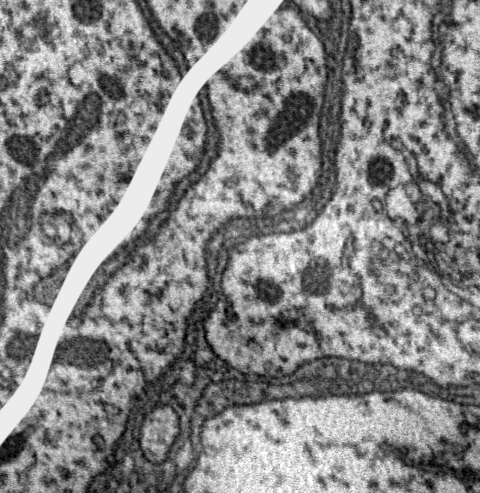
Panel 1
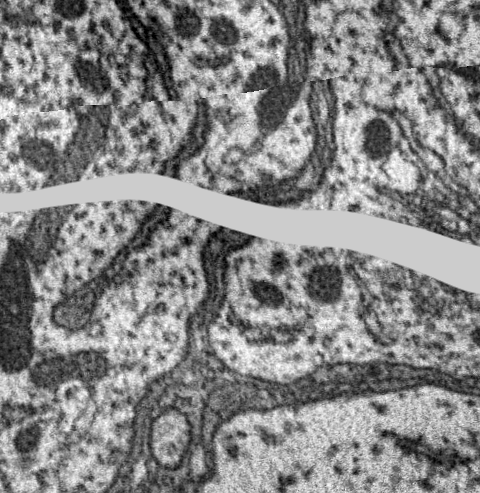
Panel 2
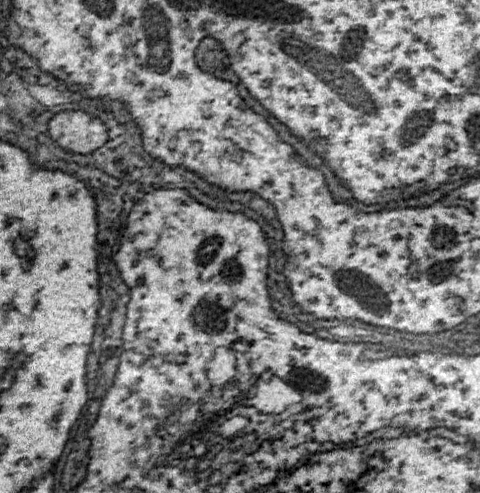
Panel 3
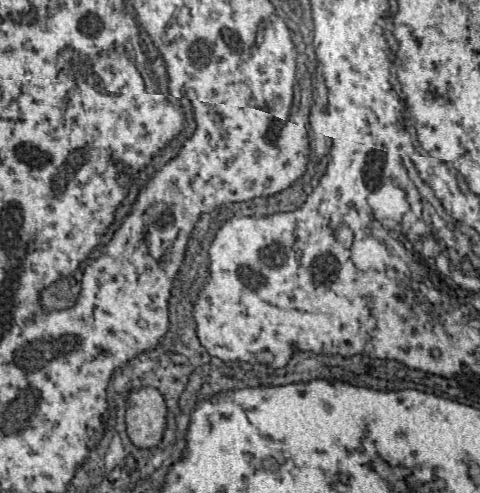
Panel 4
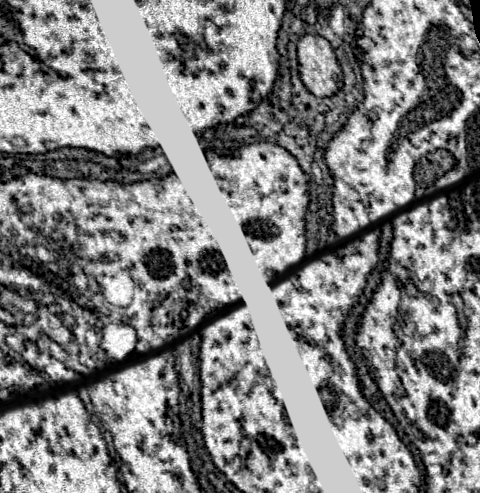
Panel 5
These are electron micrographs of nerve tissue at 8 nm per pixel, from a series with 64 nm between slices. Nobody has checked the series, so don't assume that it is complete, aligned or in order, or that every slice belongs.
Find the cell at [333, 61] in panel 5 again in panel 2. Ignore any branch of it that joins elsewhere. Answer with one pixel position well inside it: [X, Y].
[171, 436]

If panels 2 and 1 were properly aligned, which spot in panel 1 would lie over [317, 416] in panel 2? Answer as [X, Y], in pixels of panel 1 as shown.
[302, 410]

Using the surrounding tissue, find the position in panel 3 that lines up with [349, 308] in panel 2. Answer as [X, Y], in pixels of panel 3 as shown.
[182, 335]

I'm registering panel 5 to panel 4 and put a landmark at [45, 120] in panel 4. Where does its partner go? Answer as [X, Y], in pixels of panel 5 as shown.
[476, 308]

